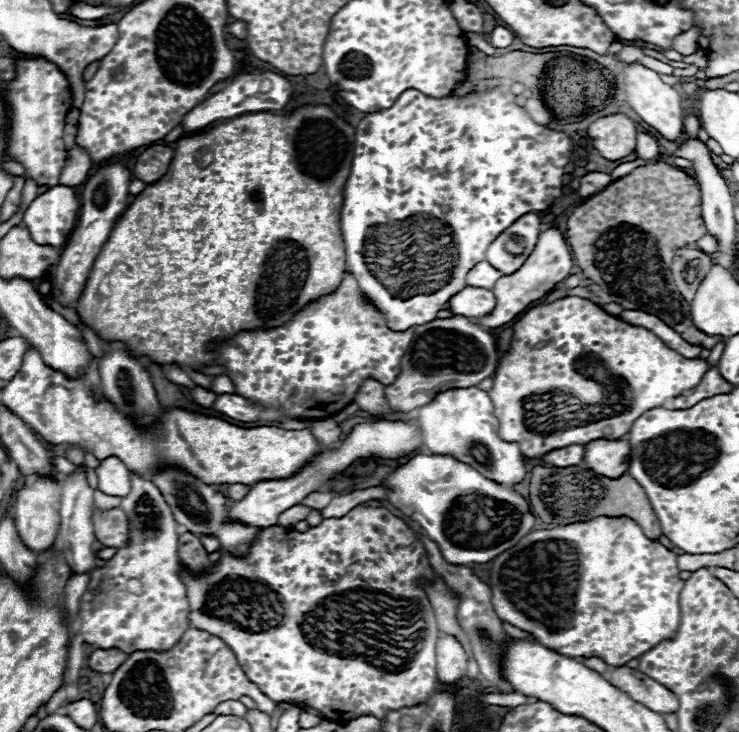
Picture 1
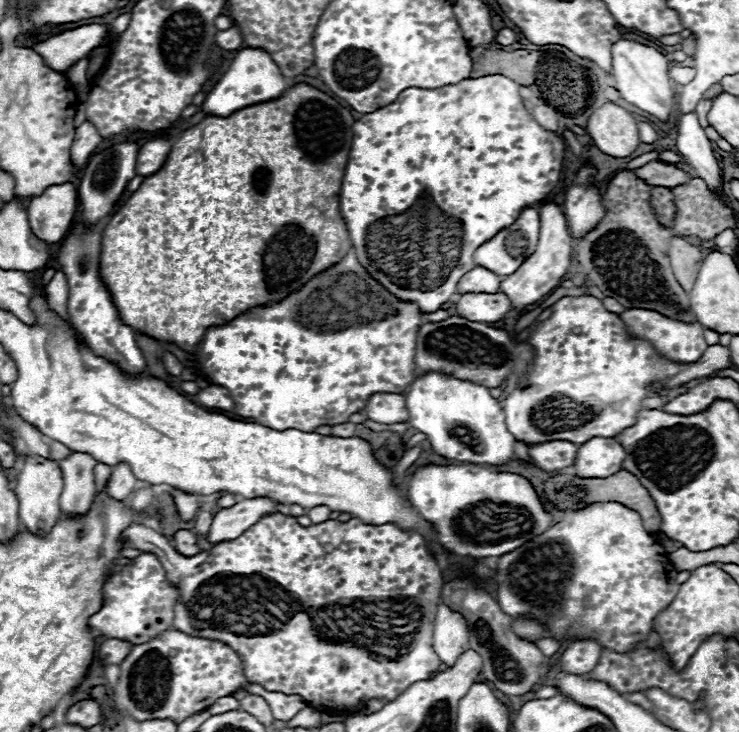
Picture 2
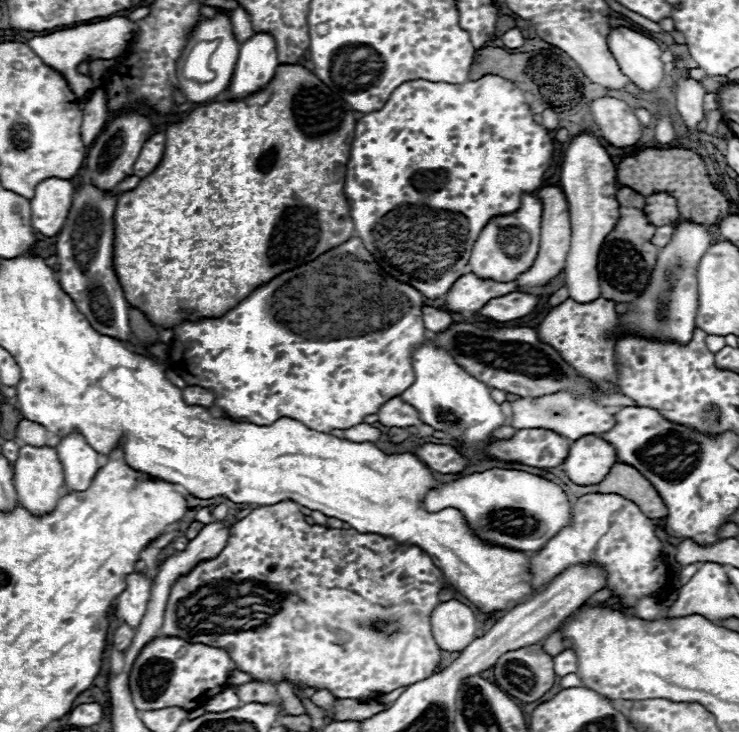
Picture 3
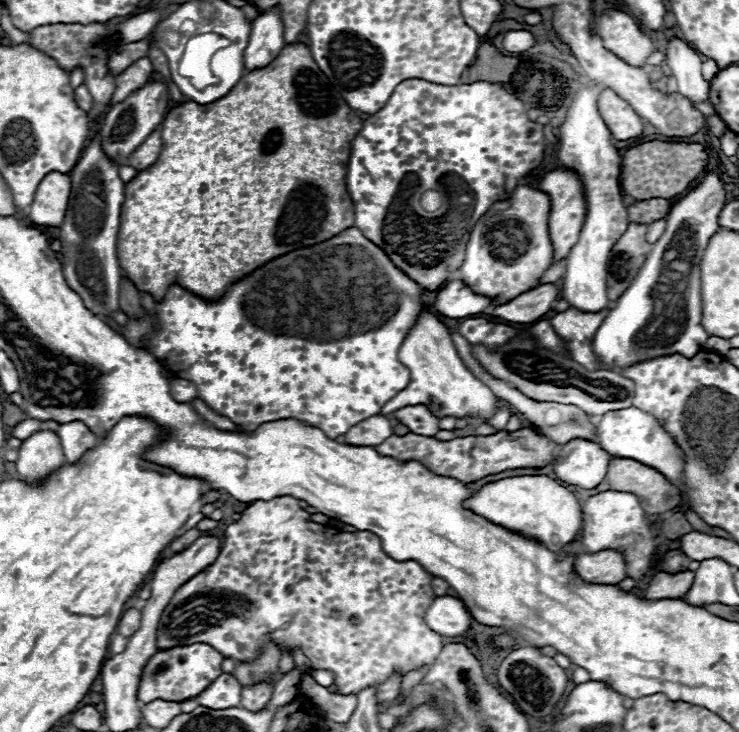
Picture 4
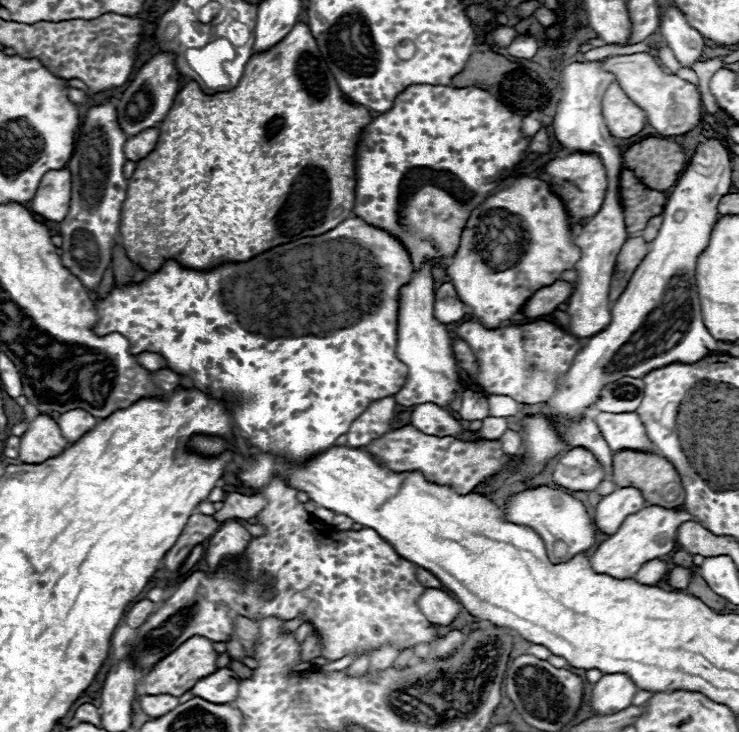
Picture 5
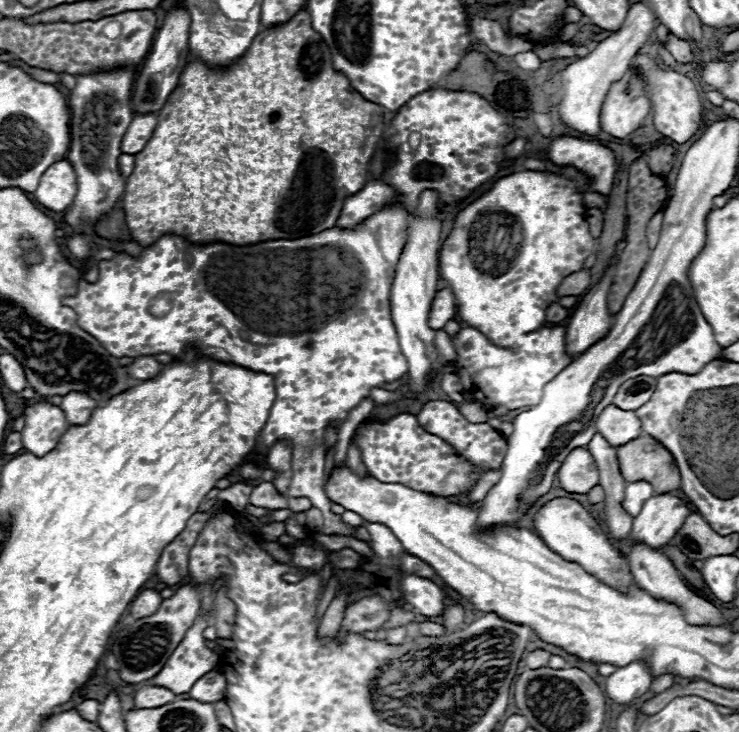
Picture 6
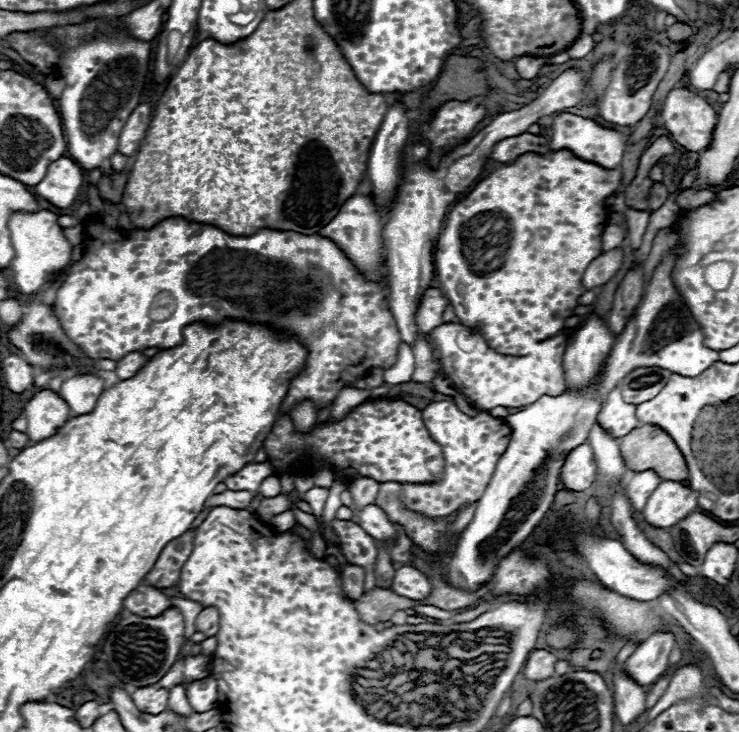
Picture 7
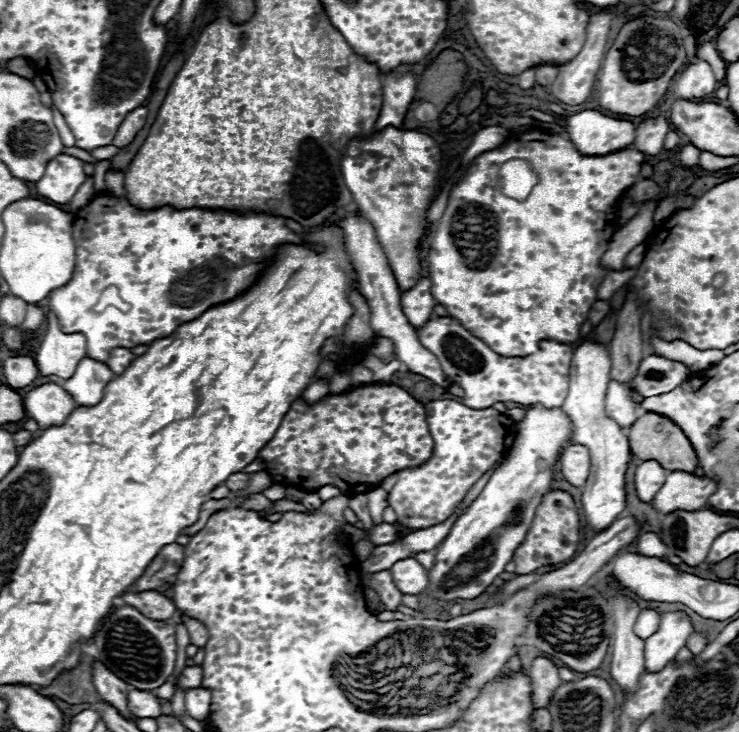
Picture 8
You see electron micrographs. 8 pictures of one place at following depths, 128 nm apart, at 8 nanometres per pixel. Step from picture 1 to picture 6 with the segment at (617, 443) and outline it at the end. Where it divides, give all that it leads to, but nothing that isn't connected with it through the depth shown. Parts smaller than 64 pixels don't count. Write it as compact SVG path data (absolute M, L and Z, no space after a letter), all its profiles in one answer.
M574 448L558 472L562 490L574 494L588 494L598 484L598 468L588 448Z

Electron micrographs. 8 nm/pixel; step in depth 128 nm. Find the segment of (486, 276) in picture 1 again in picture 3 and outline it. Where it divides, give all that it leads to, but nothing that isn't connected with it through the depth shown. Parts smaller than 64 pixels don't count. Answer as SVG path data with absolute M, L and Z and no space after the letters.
M472 274L460 276L452 288L446 292L446 308L450 312L472 312L476 314L488 300L506 296L516 292L518 286L514 282L496 284L492 280L480 280Z

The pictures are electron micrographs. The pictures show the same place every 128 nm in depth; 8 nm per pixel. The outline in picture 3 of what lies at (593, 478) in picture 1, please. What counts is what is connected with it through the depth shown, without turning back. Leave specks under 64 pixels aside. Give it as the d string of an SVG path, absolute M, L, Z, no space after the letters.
M616 462L608 476L600 484L594 484L594 492L620 494L638 504L640 510L652 520L660 520L668 514L668 508L658 490L636 468L624 462Z

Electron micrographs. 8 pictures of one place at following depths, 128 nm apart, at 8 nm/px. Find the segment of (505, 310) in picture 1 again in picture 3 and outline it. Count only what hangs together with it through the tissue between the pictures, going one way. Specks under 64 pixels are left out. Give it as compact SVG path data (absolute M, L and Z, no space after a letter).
M542 186L538 192L534 192L538 198L542 198L544 210L542 210L542 230L540 230L540 252L536 262L528 272L524 272L516 284L522 286L522 292L530 292L536 286L544 286L550 278L558 276L564 270L566 256L570 252L570 238L572 238L572 228L570 228L570 212L568 212L568 200L564 196L564 190L560 186Z

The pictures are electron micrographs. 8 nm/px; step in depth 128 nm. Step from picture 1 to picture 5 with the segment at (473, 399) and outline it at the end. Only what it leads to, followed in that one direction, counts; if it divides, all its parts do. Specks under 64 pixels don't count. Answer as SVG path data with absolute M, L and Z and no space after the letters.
M422 262L420 270L412 272L412 280L400 288L398 306L398 358L408 366L408 378L404 388L396 394L396 402L402 406L416 406L434 402L448 406L454 390L460 388L460 376L456 356L452 352L452 338L444 324L436 324L434 318L434 274L432 264Z

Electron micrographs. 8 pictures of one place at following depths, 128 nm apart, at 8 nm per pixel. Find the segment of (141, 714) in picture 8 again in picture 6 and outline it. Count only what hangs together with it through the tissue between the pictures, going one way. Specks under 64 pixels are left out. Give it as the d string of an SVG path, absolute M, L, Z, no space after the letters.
M142 686L134 694L136 708L158 708L158 706L170 704L174 700L176 700L176 694L170 692L168 688L160 688L160 686Z

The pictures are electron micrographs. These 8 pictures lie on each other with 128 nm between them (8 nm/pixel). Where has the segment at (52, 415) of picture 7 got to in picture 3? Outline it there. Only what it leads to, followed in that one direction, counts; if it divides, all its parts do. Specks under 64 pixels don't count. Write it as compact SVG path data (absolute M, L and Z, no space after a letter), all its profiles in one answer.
M24 444L20 448L18 460L14 462L14 488L18 492L20 504L28 508L34 516L42 516L44 512L52 512L56 500L60 498L60 486L64 484L64 470L58 460L58 452L52 446L30 446Z

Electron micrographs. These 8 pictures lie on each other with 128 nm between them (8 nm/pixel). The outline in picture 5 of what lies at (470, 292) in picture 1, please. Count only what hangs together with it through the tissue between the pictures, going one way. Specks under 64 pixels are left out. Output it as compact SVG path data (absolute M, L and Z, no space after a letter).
M558 280L552 286L544 286L540 292L536 292L528 300L522 314L530 316L530 318L550 314L552 310L556 310L558 304L562 304L562 302L566 302L570 298L572 290L574 290L574 286L570 282L564 282L564 280Z

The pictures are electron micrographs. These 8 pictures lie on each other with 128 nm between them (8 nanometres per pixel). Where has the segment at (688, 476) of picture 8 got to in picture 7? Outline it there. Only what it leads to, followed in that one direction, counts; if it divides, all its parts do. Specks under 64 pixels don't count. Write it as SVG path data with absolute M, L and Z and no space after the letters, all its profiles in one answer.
M664 480L648 498L642 514L644 520L658 528L670 528L676 520L692 514L698 508L698 492L684 482Z

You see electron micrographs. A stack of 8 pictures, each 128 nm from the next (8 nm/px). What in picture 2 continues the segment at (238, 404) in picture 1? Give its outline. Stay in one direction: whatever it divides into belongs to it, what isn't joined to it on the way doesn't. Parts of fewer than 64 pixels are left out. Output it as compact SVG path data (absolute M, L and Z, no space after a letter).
M220 386L202 388L202 390L194 396L194 402L196 402L198 406L204 406L204 408L218 408L218 410L232 410L232 408L234 408L234 402L232 402L232 398L228 396L228 390L220 388Z

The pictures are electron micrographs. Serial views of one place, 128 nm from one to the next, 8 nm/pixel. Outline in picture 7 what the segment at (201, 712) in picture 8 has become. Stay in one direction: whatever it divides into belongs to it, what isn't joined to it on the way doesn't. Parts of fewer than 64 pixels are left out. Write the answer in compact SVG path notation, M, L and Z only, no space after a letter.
M210 676L204 680L186 682L186 696L194 712L208 712L214 708L216 698L218 698L216 682Z

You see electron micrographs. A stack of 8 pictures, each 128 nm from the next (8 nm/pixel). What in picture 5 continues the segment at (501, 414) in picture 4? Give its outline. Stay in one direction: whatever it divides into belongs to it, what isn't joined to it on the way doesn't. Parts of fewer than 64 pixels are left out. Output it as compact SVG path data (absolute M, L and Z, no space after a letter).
M488 416L488 418L484 418L482 422L484 422L484 424L482 424L482 428L480 428L480 434L486 436L488 440L496 440L496 438L500 438L500 436L508 430L506 418L494 418L494 416Z

